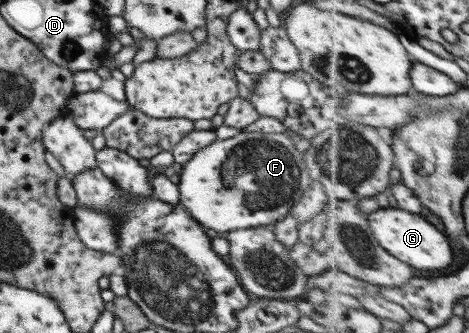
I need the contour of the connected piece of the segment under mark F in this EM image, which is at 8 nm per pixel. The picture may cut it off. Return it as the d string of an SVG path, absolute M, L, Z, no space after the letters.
M243 130L236 136L226 140L216 140L212 144L200 149L194 156L183 165L178 182L179 205L183 207L187 213L192 214L194 221L200 222L204 226L204 230L212 229L218 235L230 233L234 230L258 229L259 227L272 227L279 220L284 219L291 213L292 208L298 204L299 199L303 196L303 192L309 187L311 178L304 162L303 152L294 147L294 143L285 133L280 134L264 134L264 132L244 132Z

